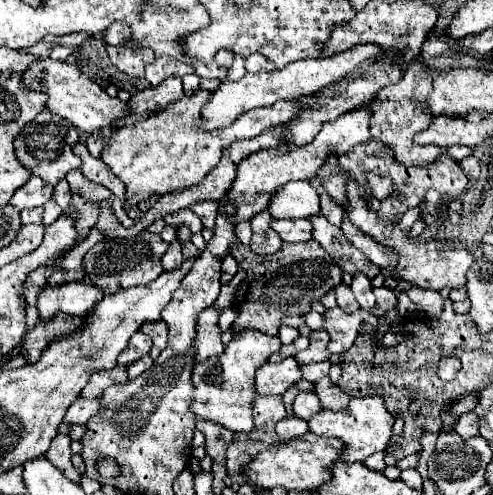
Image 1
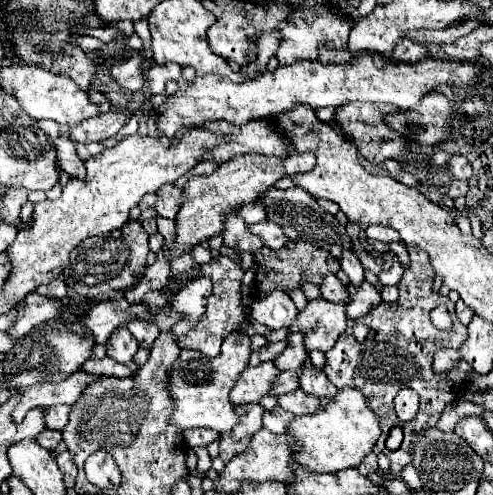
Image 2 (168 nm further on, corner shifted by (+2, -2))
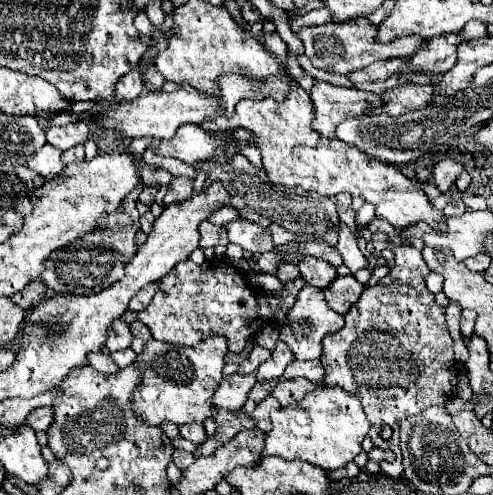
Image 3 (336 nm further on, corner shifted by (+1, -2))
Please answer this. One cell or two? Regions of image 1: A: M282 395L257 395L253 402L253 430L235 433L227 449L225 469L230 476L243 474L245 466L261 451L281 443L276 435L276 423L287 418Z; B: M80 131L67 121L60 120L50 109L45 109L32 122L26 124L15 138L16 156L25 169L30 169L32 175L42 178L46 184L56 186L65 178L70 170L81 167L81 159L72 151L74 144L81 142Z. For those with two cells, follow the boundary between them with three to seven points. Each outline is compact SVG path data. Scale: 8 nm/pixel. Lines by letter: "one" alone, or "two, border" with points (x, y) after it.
A: one
B: one

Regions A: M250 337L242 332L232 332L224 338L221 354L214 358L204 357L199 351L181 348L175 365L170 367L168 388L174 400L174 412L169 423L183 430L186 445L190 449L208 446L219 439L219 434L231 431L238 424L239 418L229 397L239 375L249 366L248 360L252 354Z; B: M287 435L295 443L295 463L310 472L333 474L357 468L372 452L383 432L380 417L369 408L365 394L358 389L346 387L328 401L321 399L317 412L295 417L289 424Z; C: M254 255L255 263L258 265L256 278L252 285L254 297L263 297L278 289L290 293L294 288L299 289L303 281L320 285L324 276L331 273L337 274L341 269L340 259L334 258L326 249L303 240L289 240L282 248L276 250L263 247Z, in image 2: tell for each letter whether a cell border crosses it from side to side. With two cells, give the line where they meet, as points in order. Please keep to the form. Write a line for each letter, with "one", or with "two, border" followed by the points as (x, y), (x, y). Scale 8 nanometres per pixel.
A: two, border (183, 430), (192, 427), (206, 427), (214, 429), (219, 433)
B: one
C: one

